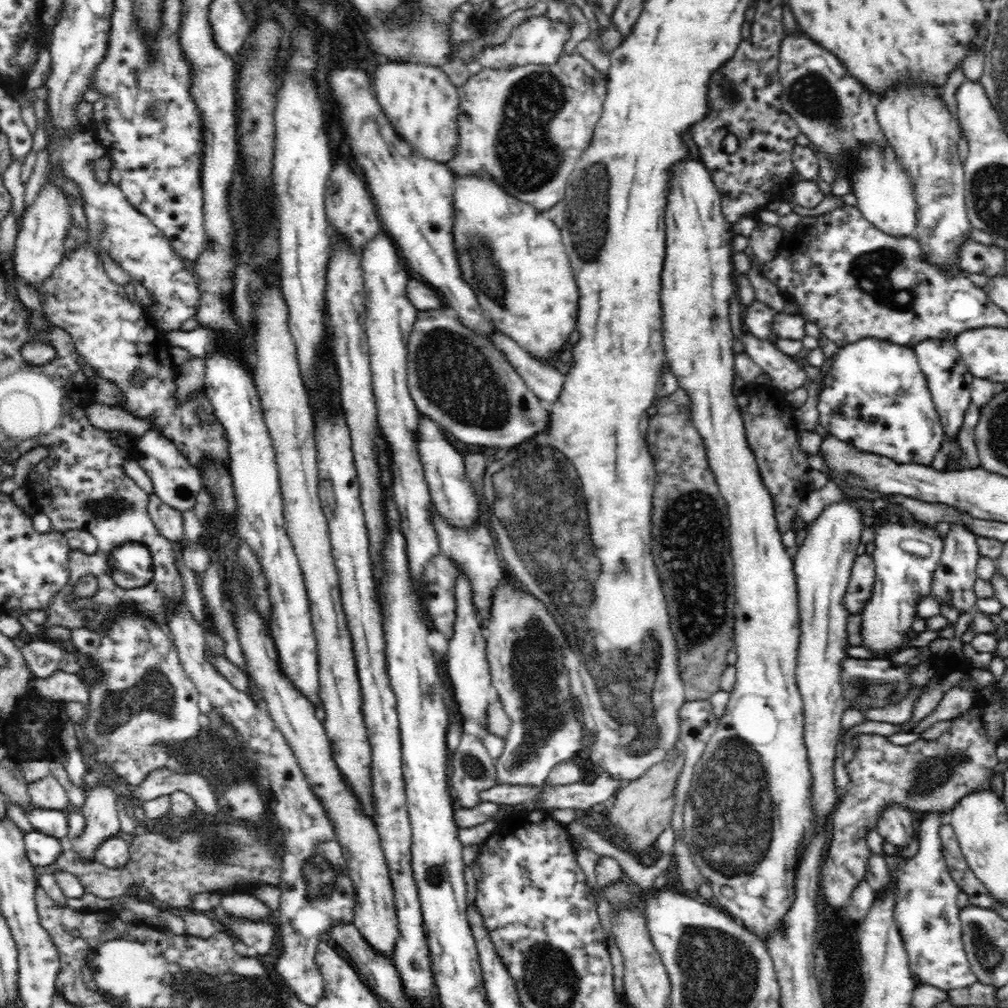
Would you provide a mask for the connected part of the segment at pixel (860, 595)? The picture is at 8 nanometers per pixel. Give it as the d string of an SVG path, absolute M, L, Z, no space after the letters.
M862 554L855 558L850 580L844 594L844 609L850 614L859 614L876 587L876 567L873 556Z

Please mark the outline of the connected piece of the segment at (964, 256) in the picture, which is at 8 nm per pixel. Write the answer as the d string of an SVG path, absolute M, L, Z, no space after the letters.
M971 237L961 248L960 267L967 273L985 274L992 278L1004 276L1005 253L996 245L985 246Z

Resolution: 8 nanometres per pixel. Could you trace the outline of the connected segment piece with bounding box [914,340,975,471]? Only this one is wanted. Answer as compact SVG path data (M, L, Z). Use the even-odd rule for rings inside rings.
M924 340L924 342L920 342L920 344L918 344L918 346L916 346L916 348L914 348L914 352L915 352L915 355L917 356L920 368L923 370L923 373L925 374L925 377L926 377L926 380L927 380L927 383L928 383L928 386L929 386L929 389L931 392L931 398L932 398L934 405L935 405L935 410L938 412L939 419L940 419L940 422L941 422L941 425L943 428L943 438L947 438L951 444L955 445L955 450L950 450L950 452L948 452L948 455L946 456L945 470L959 471L960 469L964 469L964 468L961 468L959 466L959 463L958 463L960 461L961 456L962 456L962 449L958 444L957 437L958 437L958 434L960 432L960 429L962 428L962 424L963 424L964 419L965 419L966 411L969 409L969 405L971 404L970 387L971 387L972 381L974 380L975 376L967 369L966 363L962 362L961 354L959 353L957 348L954 346L954 343L952 341Z

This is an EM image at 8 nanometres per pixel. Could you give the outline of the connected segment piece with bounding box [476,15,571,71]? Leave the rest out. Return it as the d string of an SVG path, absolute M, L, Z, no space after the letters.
M532 16L519 25L519 34L507 38L501 45L491 50L476 52L476 61L480 66L490 67L490 70L502 71L503 67L522 66L523 64L541 64L552 66L562 54L564 44L570 40L571 27L560 21L551 21L548 17Z

